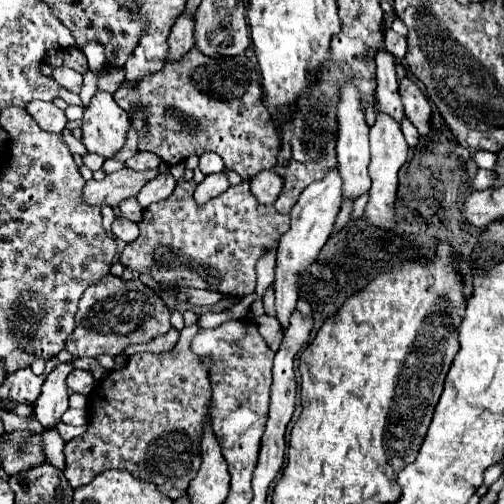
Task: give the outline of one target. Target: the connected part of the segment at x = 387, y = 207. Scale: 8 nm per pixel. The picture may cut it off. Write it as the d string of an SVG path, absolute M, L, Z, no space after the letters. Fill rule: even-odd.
M384 112L376 114L376 122L370 128L370 154L372 154L372 162L370 162L368 170L370 170L370 178L372 178L372 188L370 188L370 202L366 204L364 218L370 224L382 226L382 228L394 228L392 202L394 202L396 188L398 188L398 170L408 158L408 142L402 134L400 124Z

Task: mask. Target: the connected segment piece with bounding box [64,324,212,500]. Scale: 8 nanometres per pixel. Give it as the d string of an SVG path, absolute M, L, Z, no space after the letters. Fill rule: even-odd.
M186 326L180 334L178 344L170 352L152 354L152 352L138 352L128 358L126 366L120 370L110 370L102 380L98 380L94 394L88 398L88 428L82 436L72 438L66 442L66 470L64 476L68 478L72 488L80 488L90 482L96 474L118 468L128 470L134 478L146 480L154 484L162 494L172 500L178 500L186 494L190 480L196 476L202 464L202 422L206 418L206 404L212 398L208 372L200 364L198 356L190 350L192 338L198 334L200 326Z

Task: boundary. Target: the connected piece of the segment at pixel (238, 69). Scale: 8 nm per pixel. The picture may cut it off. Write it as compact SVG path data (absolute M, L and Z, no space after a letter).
M192 48L158 74L140 78L138 90L136 82L124 80L114 92L114 100L130 112L130 98L132 102L142 102L148 112L148 134L138 142L138 150L154 152L168 166L180 164L190 156L216 152L226 168L250 180L262 170L272 170L278 162L280 138L268 108L262 104L260 74L244 54L210 58Z

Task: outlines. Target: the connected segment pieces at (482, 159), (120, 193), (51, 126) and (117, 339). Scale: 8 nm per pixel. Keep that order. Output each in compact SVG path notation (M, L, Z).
M476 152L474 158L476 158L476 164L480 168L486 168L486 170L494 170L498 164L498 156L490 154L490 152Z
M122 168L120 172L106 174L104 180L88 180L82 190L82 202L94 208L102 206L118 206L126 198L134 198L140 188L158 176L158 170L134 172L130 168Z
M30 102L26 110L42 130L52 134L60 134L68 124L64 110L56 108L52 102Z
M106 274L94 286L88 286L80 298L76 312L76 328L66 342L66 350L74 356L118 356L122 350L136 342L148 342L170 330L170 310L162 298L138 278L122 280L120 276Z

